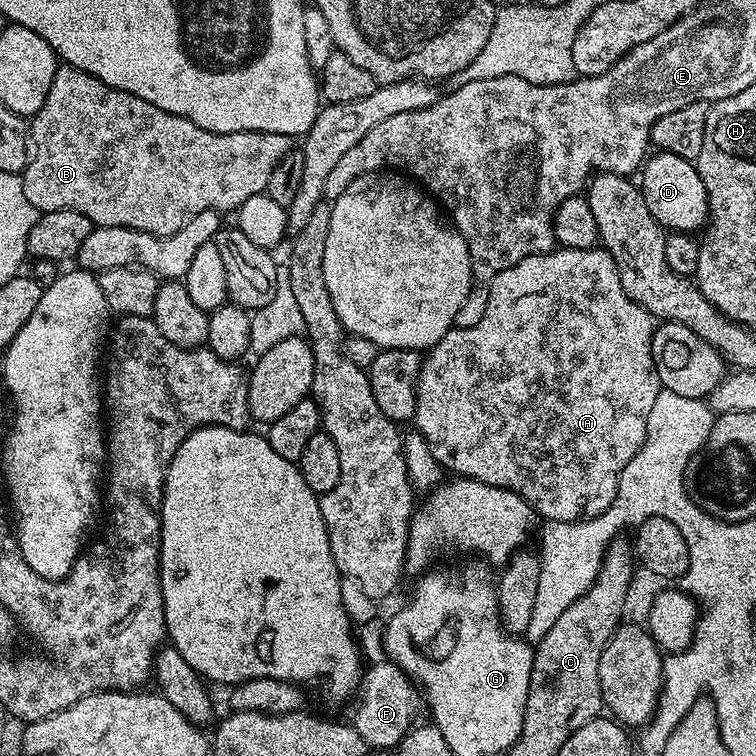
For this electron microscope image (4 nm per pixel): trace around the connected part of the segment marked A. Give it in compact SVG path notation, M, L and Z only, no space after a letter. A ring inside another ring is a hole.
M602 246L586 250L557 247L550 252L522 258L522 262L502 270L502 274L495 276L488 285L486 310L478 326L454 326L433 348L427 349L416 383L415 431L422 434L441 468L465 480L486 482L490 486L520 493L537 517L562 522L594 518L611 509L622 470L626 470L626 462L638 454L648 433L646 422L654 407L654 398L658 398L661 389L652 357L653 331L653 317L642 306L638 306L638 302L631 300L626 290L622 290L618 266Z

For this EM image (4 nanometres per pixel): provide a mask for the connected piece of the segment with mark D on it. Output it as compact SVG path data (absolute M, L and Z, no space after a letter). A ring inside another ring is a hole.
M657 151L645 159L639 176L640 193L646 198L646 206L650 209L650 214L654 214L654 218L660 223L661 228L669 233L696 234L707 225L706 186L702 186L702 178L693 161L678 158L678 154Z

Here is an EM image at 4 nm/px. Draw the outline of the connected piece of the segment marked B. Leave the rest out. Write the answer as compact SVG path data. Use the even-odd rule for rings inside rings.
M71 66L57 67L54 74L54 82L50 82L50 94L46 94L46 102L42 102L42 110L38 110L36 116L30 120L30 155L28 165L25 166L22 179L26 190L26 199L30 201L30 206L36 208L37 213L43 214L54 210L78 210L78 214L86 214L90 222L97 228L102 226L122 226L123 228L133 228L149 232L155 236L169 236L186 222L194 218L194 214L202 214L202 210L214 210L221 214L235 213L240 207L241 200L244 199L248 188L248 172L261 172L267 174L278 166L278 162L287 154L293 151L294 144L286 134L270 134L269 132L211 132L202 130L202 126L194 126L181 116L170 114L166 110L158 110L146 98L138 98L126 90L118 90L106 86L97 76L86 74L82 70Z

